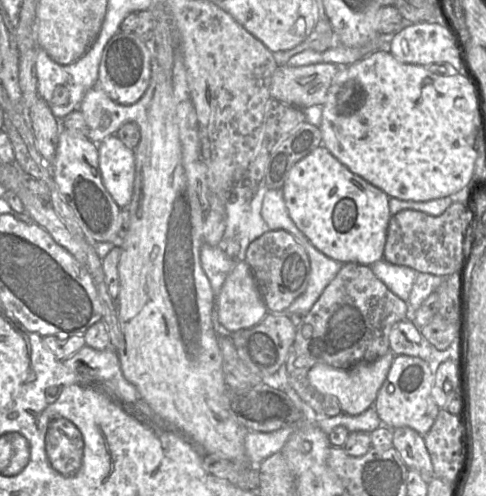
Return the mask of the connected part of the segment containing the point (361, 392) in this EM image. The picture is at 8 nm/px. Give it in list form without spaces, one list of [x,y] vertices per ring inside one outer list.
[[[390,351],[374,362],[358,363],[347,370],[338,370],[327,365],[316,365],[309,371],[308,380],[320,393],[336,397],[342,413],[359,415],[374,405],[378,391],[386,380],[394,356]]]

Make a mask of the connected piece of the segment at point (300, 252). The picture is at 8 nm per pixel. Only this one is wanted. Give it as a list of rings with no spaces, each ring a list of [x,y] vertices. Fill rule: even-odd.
[[[271,230],[255,239],[245,253],[245,261],[252,269],[269,312],[285,311],[307,288],[311,272],[308,255],[285,230]]]

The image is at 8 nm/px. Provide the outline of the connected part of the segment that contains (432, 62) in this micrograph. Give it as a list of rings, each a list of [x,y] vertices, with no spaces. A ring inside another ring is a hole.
[[[414,23],[398,32],[386,48],[400,62],[422,65],[429,71],[442,76],[464,75],[454,39],[443,24]]]

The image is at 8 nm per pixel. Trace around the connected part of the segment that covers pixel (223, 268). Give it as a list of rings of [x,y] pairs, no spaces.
[[[204,242],[201,249],[201,265],[216,297],[237,259],[229,257],[221,246]]]

